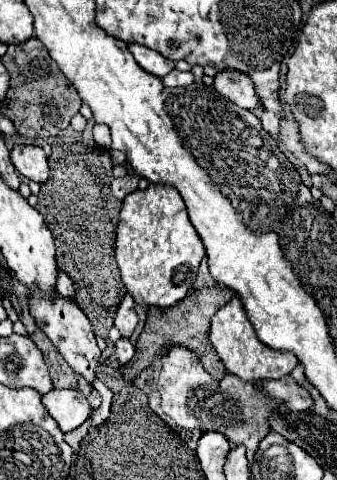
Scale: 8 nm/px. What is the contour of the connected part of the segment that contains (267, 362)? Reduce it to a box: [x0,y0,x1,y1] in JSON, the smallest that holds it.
[209,296,299,382]

